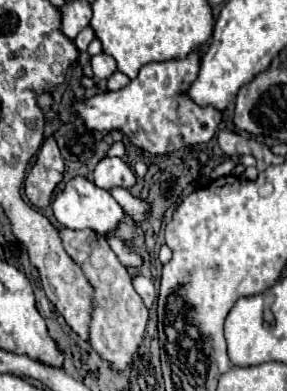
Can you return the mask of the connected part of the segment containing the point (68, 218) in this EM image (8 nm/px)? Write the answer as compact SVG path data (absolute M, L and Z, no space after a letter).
M73 177L65 183L63 191L59 191L51 203L55 219L69 229L93 229L97 233L107 233L115 229L123 219L125 211L119 207L119 203L111 197L109 191L99 189L95 183L91 183L87 177Z

